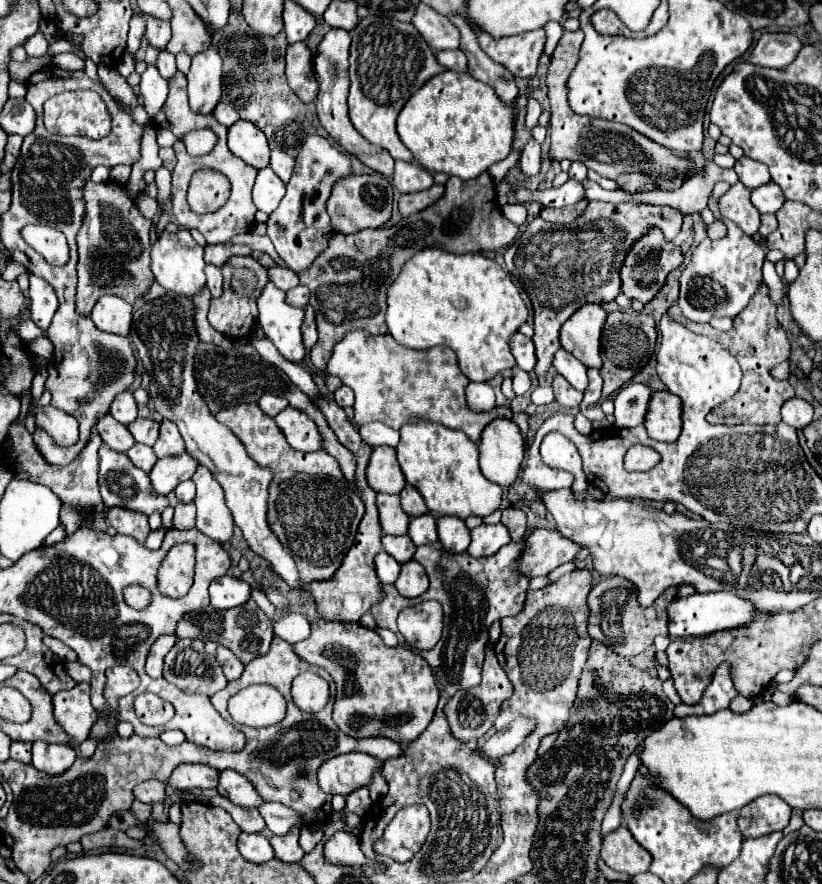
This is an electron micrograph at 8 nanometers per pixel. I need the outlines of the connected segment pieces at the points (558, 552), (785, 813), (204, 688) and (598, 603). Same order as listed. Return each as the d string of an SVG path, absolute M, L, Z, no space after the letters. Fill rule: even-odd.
M533 530L525 536L525 548L519 556L519 572L527 578L547 576L557 566L571 562L579 552L579 544L573 544L559 532Z
M761 796L739 810L739 830L745 840L783 830L789 824L791 808L779 796Z
M177 640L165 656L163 678L187 694L213 696L223 690L227 678L203 646L201 640Z
M619 576L601 580L587 596L589 604L589 636L607 644L611 650L615 650L619 656L631 658L647 650L655 636L667 636L667 604L675 598L677 588L665 590L663 596L659 596L653 606L643 608L637 604L635 586ZM623 594L623 600L621 600Z

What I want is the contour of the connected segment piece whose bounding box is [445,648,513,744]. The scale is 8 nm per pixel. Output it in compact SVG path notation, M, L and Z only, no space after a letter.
M487 648L485 654L485 662L483 662L483 680L479 686L469 688L469 690L459 690L447 704L445 704L445 714L449 720L449 728L451 734L455 734L455 738L463 744L475 744L481 736L485 736L485 732L493 726L495 716L501 708L501 704L505 700L509 700L513 694L511 682L507 680L503 668L497 662L497 656L493 652L493 648Z

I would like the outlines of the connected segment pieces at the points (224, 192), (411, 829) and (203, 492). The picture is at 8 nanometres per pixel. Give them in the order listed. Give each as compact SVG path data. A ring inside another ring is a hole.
M197 170L189 184L187 202L193 212L206 214L217 211L229 198L229 180L215 170Z
M407 806L387 824L385 834L375 842L373 849L397 862L406 862L423 846L429 826L429 812L425 806Z
M199 466L195 472L197 474L191 478L197 486L197 496L193 500L197 506L195 526L221 544L229 542L233 534L233 516L225 506L223 490L205 466Z

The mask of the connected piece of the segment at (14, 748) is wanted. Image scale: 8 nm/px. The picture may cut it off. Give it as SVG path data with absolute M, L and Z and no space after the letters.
M13 742L11 744L11 758L31 764L31 742Z

